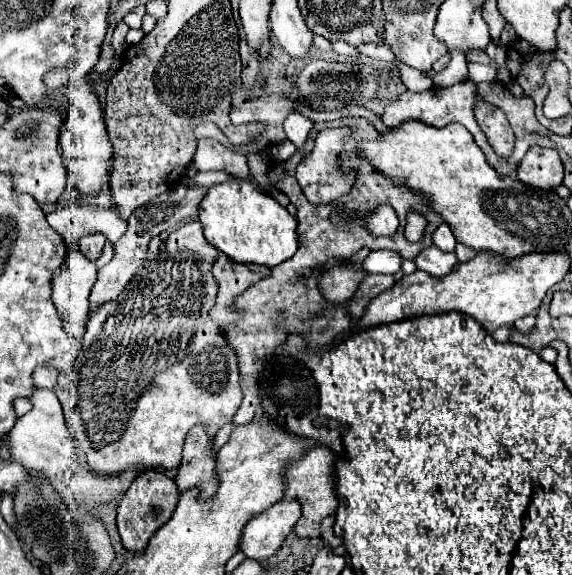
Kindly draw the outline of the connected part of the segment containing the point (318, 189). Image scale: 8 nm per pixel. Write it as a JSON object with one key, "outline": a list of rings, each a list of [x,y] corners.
{"outline":[[[325,128],[317,134],[317,140],[315,140],[315,148],[313,152],[297,166],[297,180],[299,180],[299,186],[301,190],[305,192],[307,200],[311,204],[331,204],[335,202],[337,198],[345,196],[349,192],[349,188],[353,186],[353,180],[357,178],[357,172],[355,170],[343,170],[339,166],[339,158],[341,158],[341,152],[343,152],[343,140],[345,136],[351,136],[353,130],[351,128]]]}

